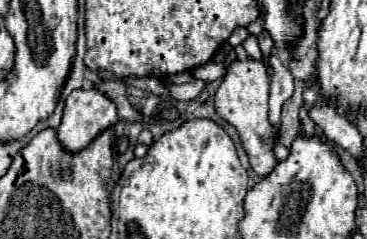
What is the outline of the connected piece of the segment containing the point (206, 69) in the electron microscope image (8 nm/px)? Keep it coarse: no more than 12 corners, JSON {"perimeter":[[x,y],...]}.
{"perimeter":[[232,48],[224,60],[198,66],[192,74],[204,82],[214,82],[226,74],[236,60]]}

